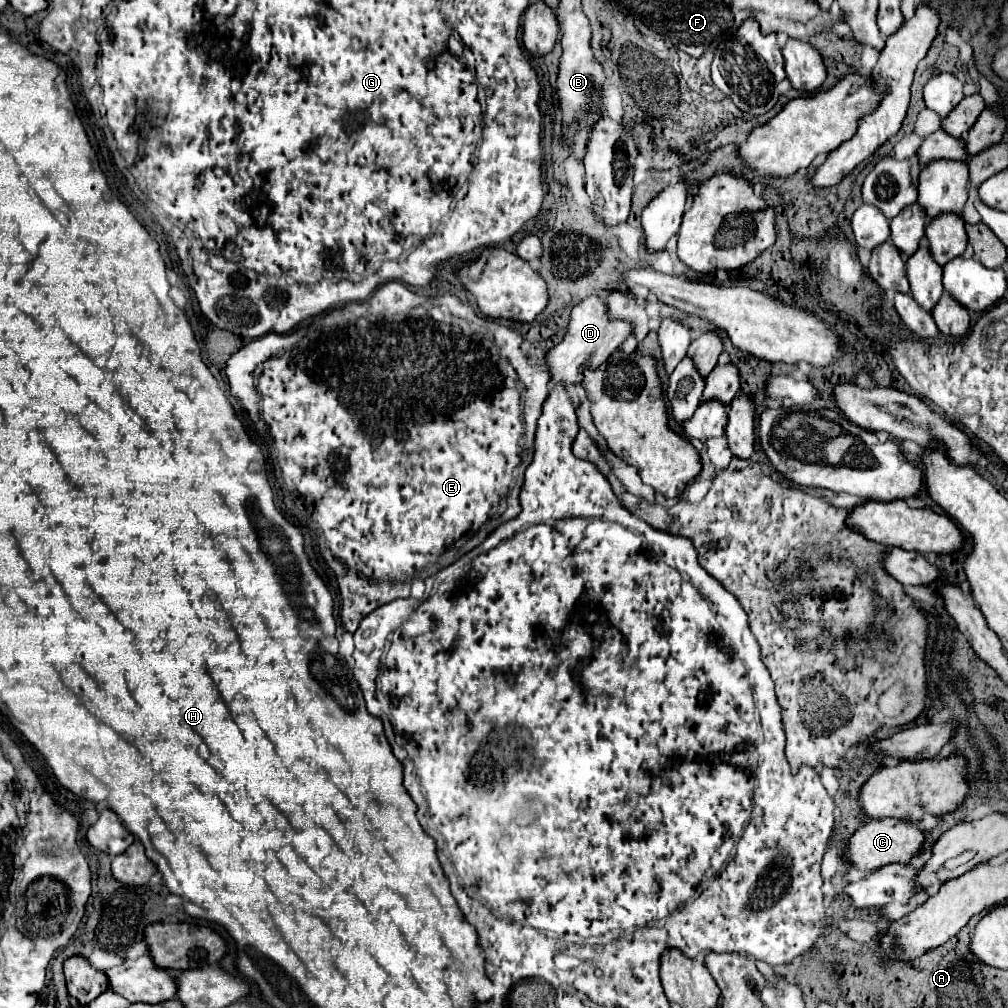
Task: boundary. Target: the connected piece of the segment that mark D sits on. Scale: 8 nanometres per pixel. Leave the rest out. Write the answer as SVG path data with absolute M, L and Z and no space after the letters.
M588 297L580 301L570 315L570 325L560 343L556 343L546 355L546 369L550 373L550 385L570 385L582 383L584 371L598 369L616 349L618 345L630 335L632 327L622 321L608 321L606 319L606 301L600 297Z

